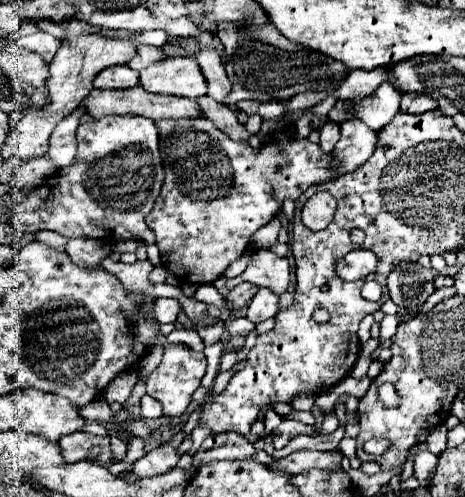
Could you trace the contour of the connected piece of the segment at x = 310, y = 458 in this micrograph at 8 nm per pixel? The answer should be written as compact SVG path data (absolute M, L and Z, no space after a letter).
M299 450L289 454L287 458L279 458L267 468L273 468L273 472L289 472L299 474L311 468L337 468L341 464L343 454L339 450L333 452L311 452L311 450Z

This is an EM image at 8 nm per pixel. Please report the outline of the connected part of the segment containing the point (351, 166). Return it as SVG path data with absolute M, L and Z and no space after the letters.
M359 118L341 122L341 140L337 142L333 154L333 168L337 174L347 174L357 170L369 160L377 144L377 132L369 130Z

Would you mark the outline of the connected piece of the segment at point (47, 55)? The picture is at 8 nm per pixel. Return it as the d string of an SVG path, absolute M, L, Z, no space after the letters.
M35 32L31 36L19 36L19 42L21 42L23 48L41 54L47 64L53 60L57 48L61 46L61 42L57 38L53 38L51 34L47 34L47 32Z

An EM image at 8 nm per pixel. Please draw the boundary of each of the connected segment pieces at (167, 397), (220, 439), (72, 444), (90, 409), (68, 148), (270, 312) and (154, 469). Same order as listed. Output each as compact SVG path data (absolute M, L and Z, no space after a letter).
M171 344L165 348L163 362L147 378L147 394L163 404L165 416L169 418L181 416L187 412L191 394L201 386L201 378L205 376L205 366L207 362L205 362L203 352L195 352L183 344Z
M221 432L209 436L193 456L193 464L199 468L211 460L245 460L253 458L255 448L237 432Z
M73 432L69 436L63 436L59 440L59 446L61 446L63 458L69 462L87 460L87 462L105 464L113 456L109 436L93 436L87 432Z
M97 398L93 400L93 404L87 404L85 408L79 408L81 416L85 416L85 420L97 420L101 424L111 424L115 420L113 412L109 410L109 404L105 398Z
M79 104L75 112L65 116L51 134L51 146L47 156L57 164L57 168L65 168L73 162L77 151L77 122L85 114L85 106Z
M259 288L259 292L255 294L255 298L247 308L247 318L259 324L267 318L273 318L277 312L279 312L279 296L273 294L273 290L269 288Z
M163 444L159 448L147 452L141 460L137 460L133 464L133 474L137 478L149 478L149 476L165 474L177 466L179 458L181 458L181 454L177 452L177 448Z

